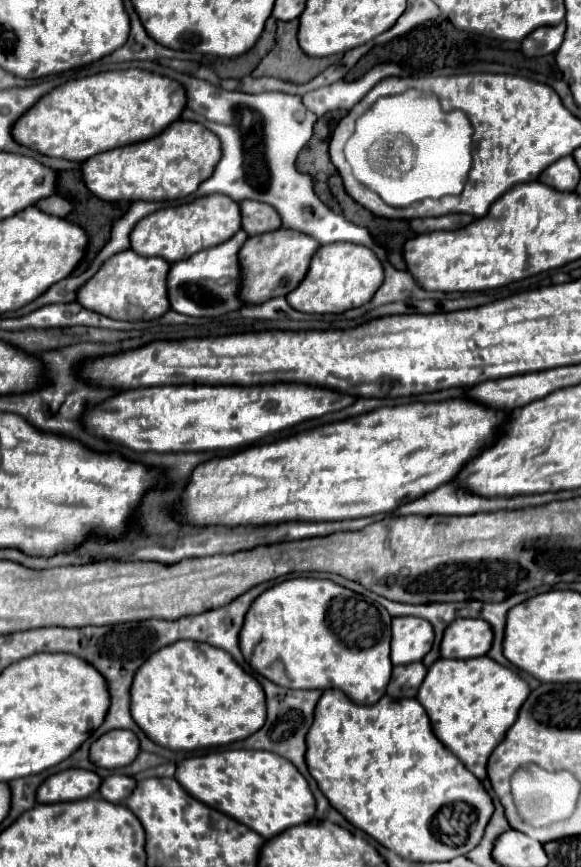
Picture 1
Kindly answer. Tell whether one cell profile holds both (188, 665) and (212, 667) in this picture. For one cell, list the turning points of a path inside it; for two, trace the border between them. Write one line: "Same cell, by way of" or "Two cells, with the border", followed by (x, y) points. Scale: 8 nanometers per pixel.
Same cell, by way of (200, 665)

